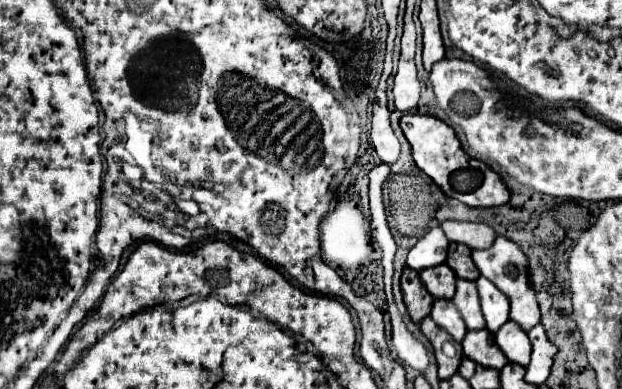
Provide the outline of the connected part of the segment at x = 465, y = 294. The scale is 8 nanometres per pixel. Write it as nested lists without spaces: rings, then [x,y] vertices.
[[[458,280],[456,294],[452,298],[456,304],[464,324],[468,330],[482,330],[484,328],[484,316],[480,312],[480,300],[476,292],[476,282],[472,280]]]

